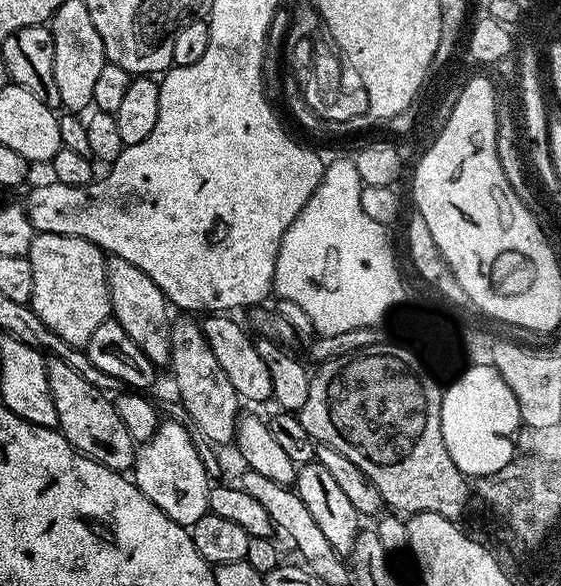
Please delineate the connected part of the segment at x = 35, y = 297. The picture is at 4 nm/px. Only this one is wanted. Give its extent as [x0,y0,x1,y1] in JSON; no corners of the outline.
[27,231,112,348]

